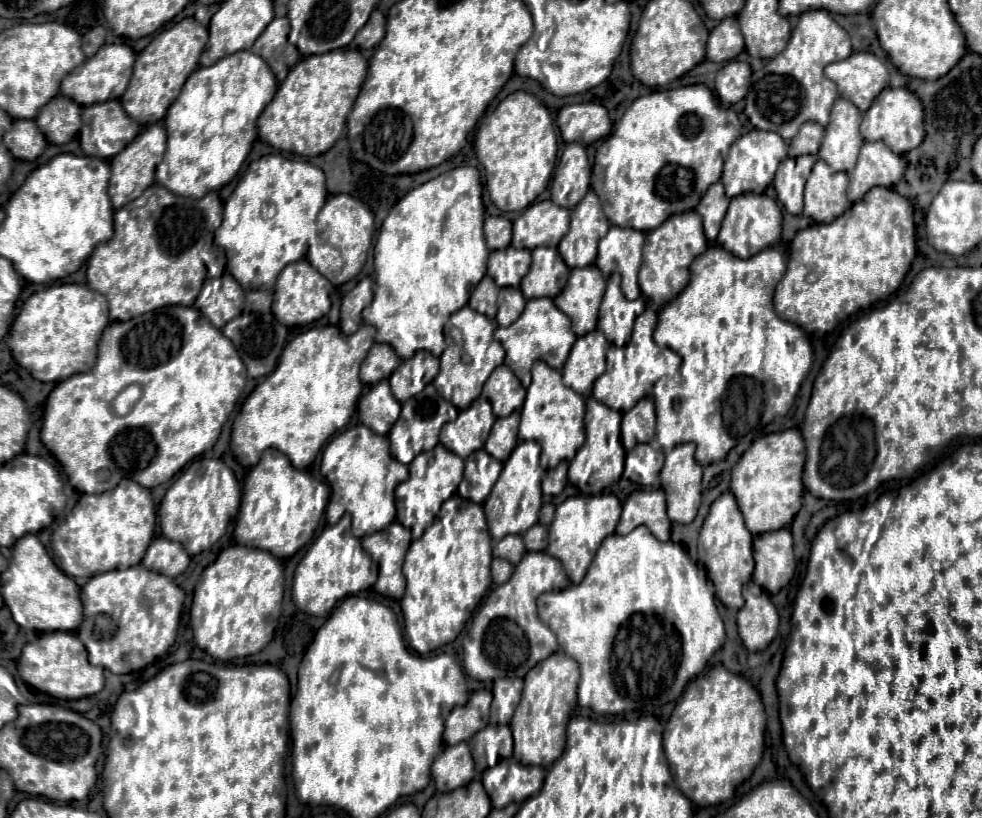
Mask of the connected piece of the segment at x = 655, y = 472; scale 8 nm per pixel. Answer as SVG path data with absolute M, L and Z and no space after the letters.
M641 443L627 453L623 477L637 485L653 485L659 479L663 461L665 455L661 449L653 447L651 443Z

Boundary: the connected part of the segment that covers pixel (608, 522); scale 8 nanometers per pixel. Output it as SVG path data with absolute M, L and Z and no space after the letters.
M611 493L569 497L555 511L555 519L549 527L549 547L545 549L545 553L561 561L571 583L581 583L581 579L587 573L587 567L593 561L593 553L597 553L601 541L615 531L619 517L621 517L621 501Z

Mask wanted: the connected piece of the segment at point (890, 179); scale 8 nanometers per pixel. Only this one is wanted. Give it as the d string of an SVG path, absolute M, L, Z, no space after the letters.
M883 141L865 143L855 169L849 173L849 201L861 201L861 197L875 185L893 187L903 177L906 167L905 157L895 155Z

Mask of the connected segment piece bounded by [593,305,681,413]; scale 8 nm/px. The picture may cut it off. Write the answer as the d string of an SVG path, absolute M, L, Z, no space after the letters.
M647 305L645 313L637 317L633 337L625 347L612 346L607 352L606 371L595 381L593 385L593 397L611 409L617 409L621 413L629 411L639 399L647 397L655 385L657 379L665 375L673 375L679 365L681 357L673 353L671 349L663 349L653 341L653 329L657 323L657 313Z

